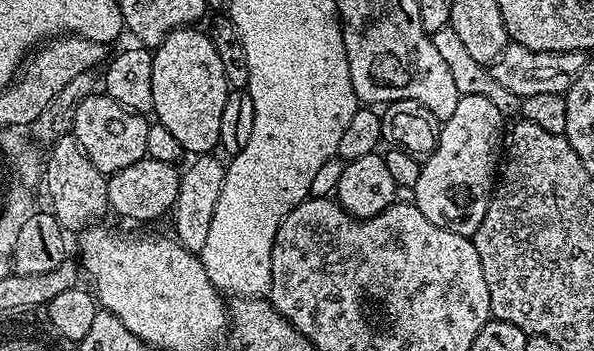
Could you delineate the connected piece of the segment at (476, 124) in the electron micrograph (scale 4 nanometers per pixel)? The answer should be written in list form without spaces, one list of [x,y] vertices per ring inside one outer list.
[[[465,95],[459,99],[459,104],[455,107],[455,115],[451,115],[451,119],[447,119],[440,126],[437,135],[437,150],[435,150],[431,157],[424,158],[421,166],[421,174],[419,175],[419,183],[414,187],[417,209],[423,211],[423,215],[427,215],[427,219],[431,219],[431,223],[435,223],[435,227],[446,229],[447,231],[455,231],[459,235],[467,238],[472,238],[473,233],[479,231],[479,223],[483,223],[483,215],[487,215],[489,198],[493,196],[495,178],[499,173],[499,158],[503,153],[503,141],[501,145],[501,124],[503,124],[503,118],[498,108],[495,107],[495,103],[491,103],[490,99],[485,99],[481,95]]]

